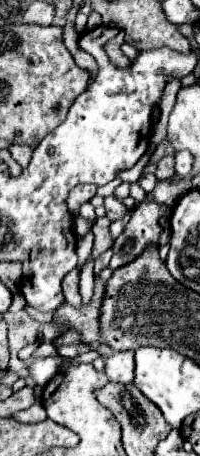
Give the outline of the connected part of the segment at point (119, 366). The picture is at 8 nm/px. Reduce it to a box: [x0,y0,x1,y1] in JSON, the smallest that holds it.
[106,351,134,383]

